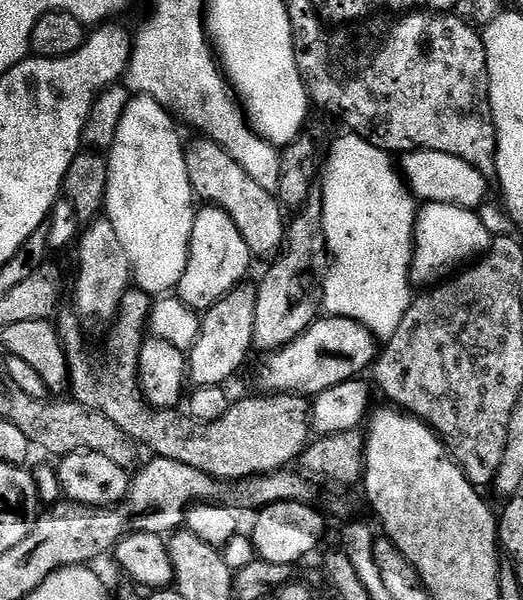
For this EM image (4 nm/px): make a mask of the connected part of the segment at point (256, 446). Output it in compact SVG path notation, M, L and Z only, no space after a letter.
M131 289L126 293L121 302L121 309L117 312L117 318L111 324L113 336L109 339L109 356L106 357L105 363L100 363L85 348L85 335L81 332L82 324L78 316L73 313L60 316L62 319L61 323L59 322L59 334L69 362L69 387L71 392L73 391L72 398L85 407L103 413L103 417L111 417L111 421L115 421L115 425L119 425L119 429L123 429L123 433L127 433L130 439L141 445L146 443L156 458L183 461L183 465L191 465L191 469L199 469L199 473L207 473L212 479L226 485L236 484L243 479L254 479L256 475L270 475L273 471L284 471L293 465L289 463L296 464L311 442L311 403L308 398L300 395L265 393L260 396L262 399L241 399L238 403L236 400L230 402L227 413L223 413L219 421L210 423L201 423L187 413L181 412L180 415L180 410L177 409L162 409L149 405L141 392L137 370L141 347L147 338L149 314L153 304L154 300L146 291Z

